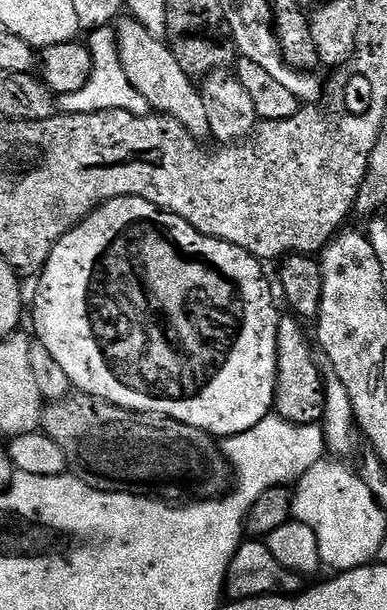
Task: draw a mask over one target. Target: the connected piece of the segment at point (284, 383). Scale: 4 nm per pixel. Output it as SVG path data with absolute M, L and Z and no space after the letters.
M283 314L279 317L277 326L277 350L279 351L279 377L275 387L275 406L274 411L281 417L288 420L291 424L319 424L322 421L325 410L327 409L327 390L323 372L319 369L319 364L315 361L315 352L311 349L313 340L307 337L307 332L294 315Z

